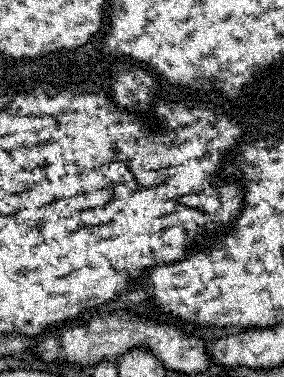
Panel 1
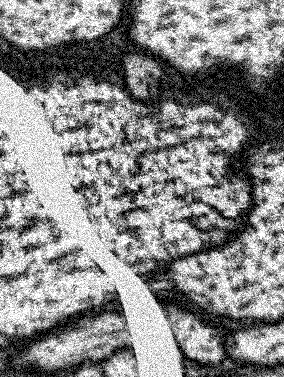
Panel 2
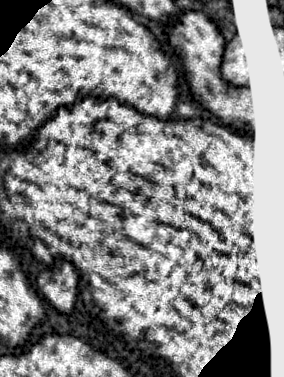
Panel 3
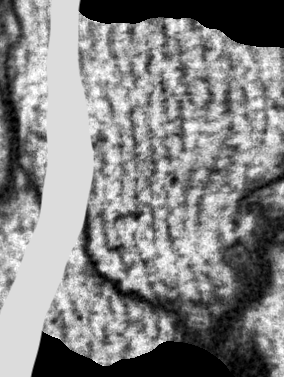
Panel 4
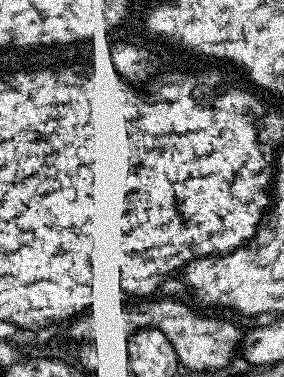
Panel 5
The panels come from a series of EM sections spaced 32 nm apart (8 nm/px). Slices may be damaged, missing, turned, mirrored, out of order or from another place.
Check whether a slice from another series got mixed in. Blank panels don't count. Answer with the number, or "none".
none

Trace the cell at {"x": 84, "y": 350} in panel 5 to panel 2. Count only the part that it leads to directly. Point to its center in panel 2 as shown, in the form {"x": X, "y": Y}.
{"x": 90, "y": 375}

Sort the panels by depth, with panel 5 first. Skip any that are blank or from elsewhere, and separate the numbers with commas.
5, 4, 3, 2, 1

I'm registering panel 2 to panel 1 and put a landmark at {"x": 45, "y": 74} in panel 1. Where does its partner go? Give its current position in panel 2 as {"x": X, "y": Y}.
{"x": 59, "y": 66}

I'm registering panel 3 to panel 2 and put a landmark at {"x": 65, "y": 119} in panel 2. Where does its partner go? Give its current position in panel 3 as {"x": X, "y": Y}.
{"x": 162, "y": 297}

